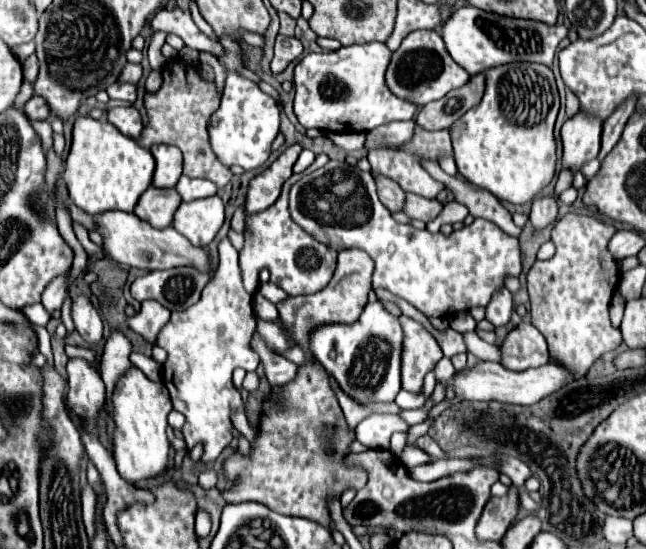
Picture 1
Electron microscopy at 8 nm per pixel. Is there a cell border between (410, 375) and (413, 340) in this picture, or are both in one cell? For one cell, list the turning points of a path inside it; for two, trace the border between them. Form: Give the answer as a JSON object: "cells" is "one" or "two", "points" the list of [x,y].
{"cells":"one","points":[[410,358]]}

